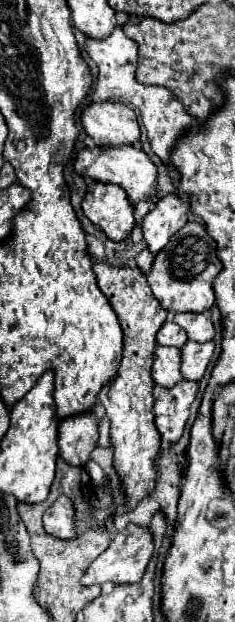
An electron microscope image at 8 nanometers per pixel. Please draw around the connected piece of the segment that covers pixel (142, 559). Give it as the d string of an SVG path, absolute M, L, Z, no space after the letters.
M129 524L123 532L119 532L115 536L115 540L111 540L109 548L97 556L93 560L93 564L85 570L81 584L83 586L91 586L91 584L133 584L139 582L145 574L145 566L149 564L153 552L153 540L151 540L151 532L147 528L139 528L135 524Z

